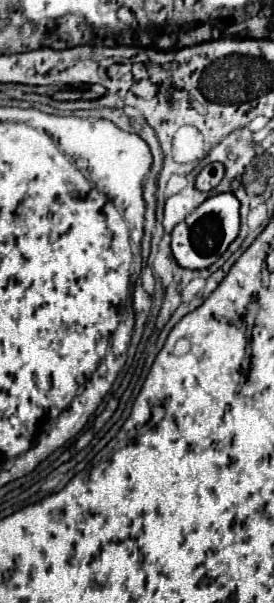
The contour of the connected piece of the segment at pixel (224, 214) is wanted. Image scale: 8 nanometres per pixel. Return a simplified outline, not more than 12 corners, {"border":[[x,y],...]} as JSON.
{"border":[[234,193],[208,197],[172,231],[180,267],[210,267],[238,237]]}

